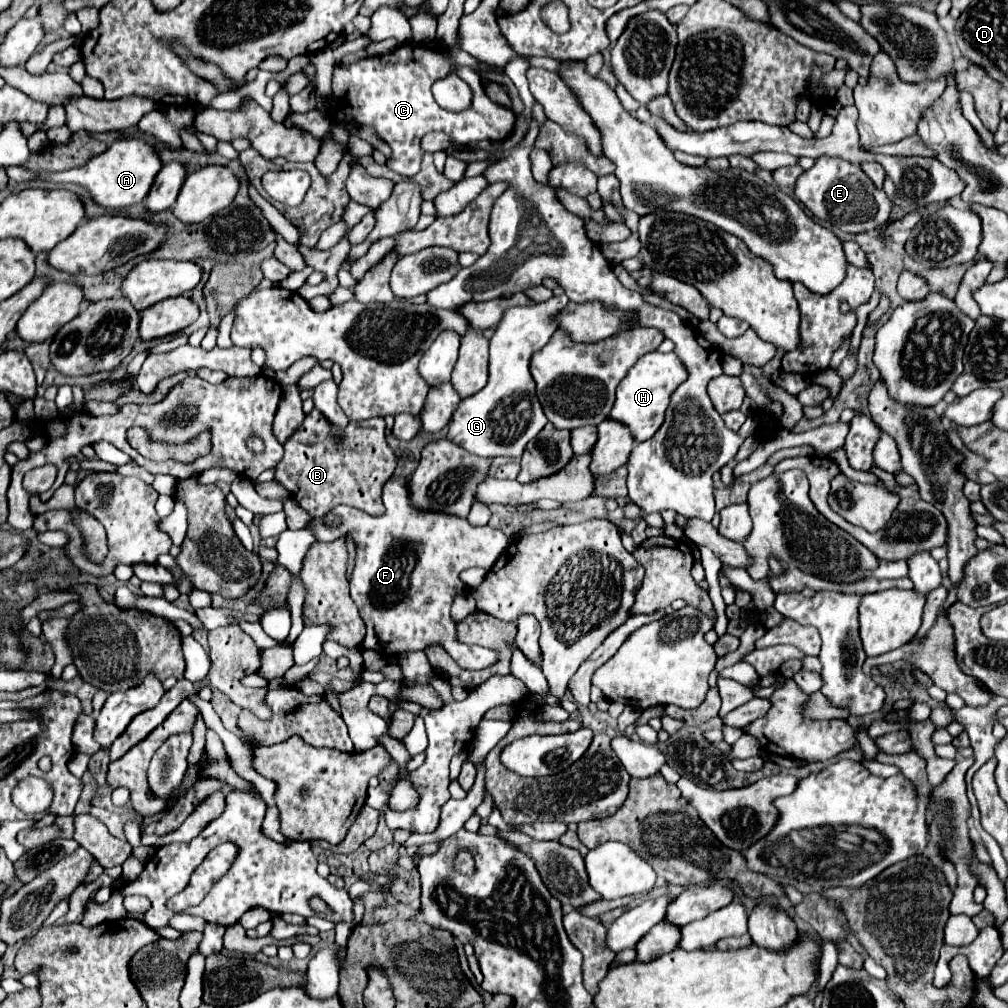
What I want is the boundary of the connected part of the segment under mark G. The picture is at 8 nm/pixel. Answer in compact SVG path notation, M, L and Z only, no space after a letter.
M567 295L551 297L525 307L509 307L489 347L489 383L475 395L463 399L449 423L447 439L481 457L511 455L521 459L525 445L545 427L547 417L535 397L535 381L529 373L531 355L547 345L557 331L557 315L569 303Z

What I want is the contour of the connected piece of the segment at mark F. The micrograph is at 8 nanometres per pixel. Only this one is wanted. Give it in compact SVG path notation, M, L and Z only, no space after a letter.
M393 475L385 485L383 485L383 493L381 493L381 497L383 497L383 505L385 505L385 515L379 515L379 517L373 517L373 515L369 515L369 513L365 513L365 511L359 511L359 509L353 509L353 507L337 507L337 509L333 509L331 513L335 513L335 515L339 515L339 517L343 517L343 525L341 527L325 527L323 525L323 519L313 519L311 523L309 523L309 527L315 531L315 537L317 537L317 541L323 542L333 542L340 537L351 537L351 539L355 539L355 547L357 547L357 553L355 553L355 567L353 567L353 571L351 571L351 577L349 577L349 583L351 583L351 597L353 597L353 601L357 603L357 607L369 607L369 631L367 631L367 635L365 635L365 639L363 639L363 643L361 643L361 647L363 649L373 649L373 651L377 651L377 653L383 653L383 651L387 651L387 657L391 657L391 655L397 655L397 653L401 653L401 651L415 651L415 649L425 649L425 647L429 647L433 641L445 641L445 651L457 661L457 665L459 667L463 667L463 669L471 669L471 671L479 671L479 669L487 669L487 667L491 667L491 665L495 665L497 663L497 659L499 659L499 655L497 655L497 651L493 651L493 649L485 649L485 647L477 647L477 645L463 645L463 643L457 643L455 641L455 623L451 621L451 615L449 615L449 611L451 611L451 603L453 603L453 599L455 599L455 595L459 593L459 591L463 591L463 583L459 581L459 573L463 571L463 569L469 569L469 567L483 567L483 569L491 569L493 567L493 563L497 561L497 557L507 549L507 545L509 545L509 539L507 539L507 535L505 533L501 533L499 529L493 529L493 527L489 527L489 525L485 525L485 527L471 527L469 523L467 523L467 519L463 519L463 517L455 517L455 515L447 515L447 513L435 513L435 511L423 511L423 509L415 509L413 507L413 503L411 503L411 495L409 495L409 487L407 487L407 483L409 483L409 479L407 477L399 477L399 475Z

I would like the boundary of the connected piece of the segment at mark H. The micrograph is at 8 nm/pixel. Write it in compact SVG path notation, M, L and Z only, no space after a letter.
M651 351L637 359L637 363L629 369L627 377L617 387L617 401L611 411L611 419L627 425L637 441L651 439L657 429L663 425L665 411L671 403L671 393L687 379L685 365L677 359L675 353L659 353Z

